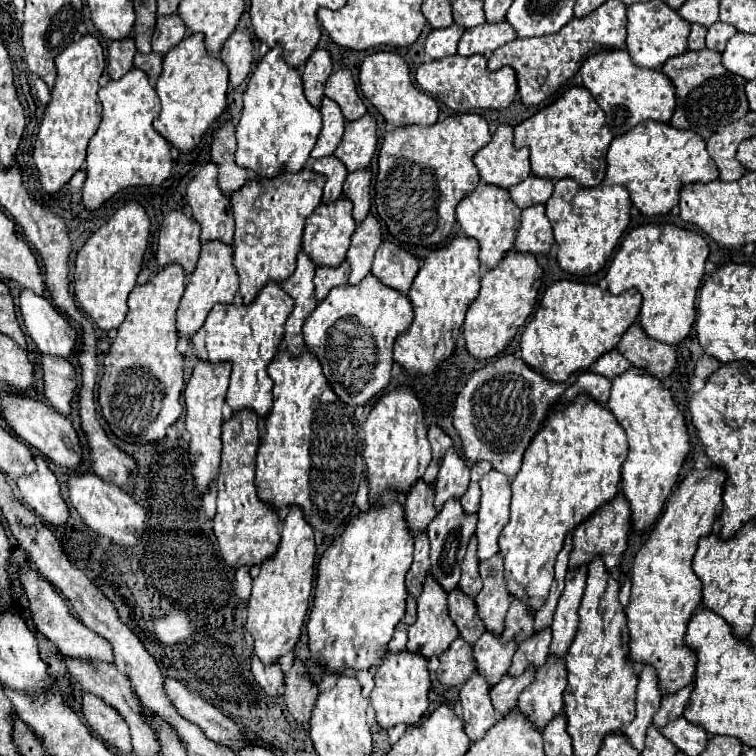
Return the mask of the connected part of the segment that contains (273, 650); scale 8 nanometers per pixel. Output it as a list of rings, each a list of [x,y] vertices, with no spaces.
[[[290,508],[284,520],[278,552],[260,566],[260,574],[254,578],[252,594],[248,600],[248,620],[244,624],[244,628],[254,638],[254,654],[266,666],[278,662],[282,656],[292,652],[302,634],[302,624],[312,594],[314,558],[314,530],[304,520],[304,514],[298,512],[298,508]]]

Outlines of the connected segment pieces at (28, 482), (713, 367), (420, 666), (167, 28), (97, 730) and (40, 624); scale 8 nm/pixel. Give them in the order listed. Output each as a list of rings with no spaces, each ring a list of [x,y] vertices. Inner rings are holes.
[[[34,456],[36,472],[30,476],[16,478],[22,500],[32,508],[36,516],[42,516],[48,524],[60,526],[68,520],[68,506],[62,498],[58,480],[42,456]]]
[[[702,356],[700,360],[698,360],[698,364],[696,364],[696,370],[694,370],[694,374],[698,376],[698,378],[702,378],[702,380],[706,380],[712,372],[716,372],[720,368],[720,362],[718,360],[714,360],[714,358],[710,358],[710,356]]]
[[[400,652],[400,654],[388,654],[384,656],[382,664],[378,666],[374,674],[374,690],[370,692],[370,704],[376,714],[376,722],[380,728],[390,730],[396,724],[416,726],[420,724],[426,708],[428,708],[428,692],[430,692],[430,672],[428,672],[428,660],[412,652]]]
[[[178,14],[158,18],[154,36],[152,36],[152,52],[164,56],[174,46],[178,46],[186,38],[186,26],[182,24]]]
[[[84,692],[82,694],[82,714],[88,720],[92,732],[102,738],[104,742],[116,746],[122,754],[132,752],[130,732],[126,720],[120,716],[118,710],[102,702],[98,696]]]
[[[18,568],[18,580],[20,580],[22,588],[24,588],[24,596],[28,600],[28,610],[32,614],[34,624],[36,624],[36,630],[40,634],[44,634],[50,642],[54,642],[60,652],[64,652],[66,656],[82,658],[82,660],[94,660],[94,658],[96,660],[104,660],[104,662],[112,662],[114,660],[110,644],[102,636],[92,632],[90,628],[84,628],[84,624],[80,620],[76,620],[68,612],[68,606],[66,606],[64,598],[60,594],[56,594],[54,586],[46,578],[42,578],[32,568]]]

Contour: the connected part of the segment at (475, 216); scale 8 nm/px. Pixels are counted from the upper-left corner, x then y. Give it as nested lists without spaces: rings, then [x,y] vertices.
[[[478,184],[456,208],[456,220],[468,238],[474,238],[480,246],[480,264],[486,270],[496,268],[500,260],[514,248],[514,236],[520,228],[520,208],[510,200],[508,190],[492,184]]]

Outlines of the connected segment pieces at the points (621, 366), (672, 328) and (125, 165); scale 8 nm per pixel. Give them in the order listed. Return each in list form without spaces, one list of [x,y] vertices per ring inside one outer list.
[[[612,350],[612,352],[608,352],[606,356],[602,356],[602,358],[598,358],[594,362],[594,366],[590,368],[590,372],[600,374],[600,376],[606,376],[608,380],[614,380],[622,372],[626,372],[628,368],[630,368],[628,360],[622,354],[618,354],[616,350]]]
[[[646,224],[634,228],[616,250],[606,282],[612,294],[636,288],[642,294],[642,308],[638,316],[640,328],[652,338],[670,346],[680,344],[692,330],[696,318],[696,290],[704,276],[704,262],[708,258],[706,240],[674,224]]]
[[[132,68],[120,80],[110,80],[98,94],[102,102],[102,122],[88,146],[86,182],[82,188],[82,202],[90,212],[98,210],[108,198],[128,186],[160,186],[172,170],[170,144],[152,128],[160,102],[148,76]]]

